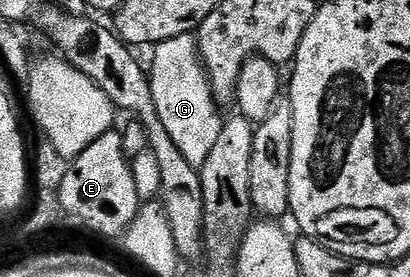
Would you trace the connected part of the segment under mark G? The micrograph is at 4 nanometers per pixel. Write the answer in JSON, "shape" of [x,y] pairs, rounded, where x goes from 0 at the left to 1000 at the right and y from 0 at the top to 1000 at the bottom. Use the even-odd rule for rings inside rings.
{"shape":[[[471,123],[434,126],[376,162],[371,188],[361,274],[385,422],[451,578],[488,606],[529,509],[546,430],[524,368],[522,307],[485,206],[483,148]]]}

